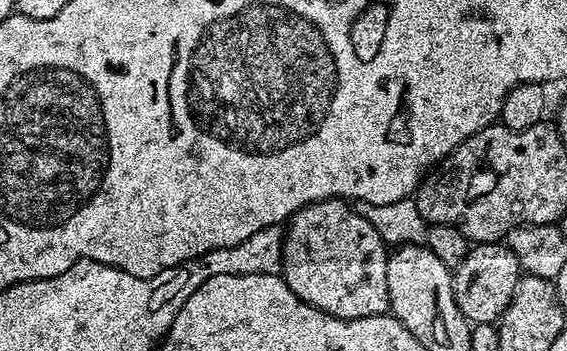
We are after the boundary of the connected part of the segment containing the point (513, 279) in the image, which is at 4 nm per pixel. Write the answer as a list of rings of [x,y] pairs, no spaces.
[[[503,242],[473,244],[463,262],[453,272],[453,297],[470,325],[497,324],[507,310],[522,278],[521,264]]]

